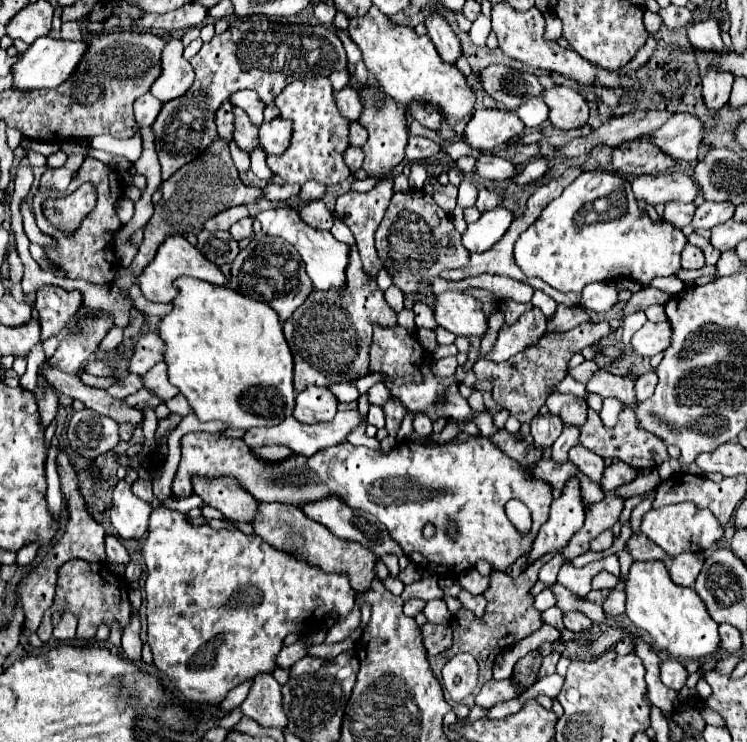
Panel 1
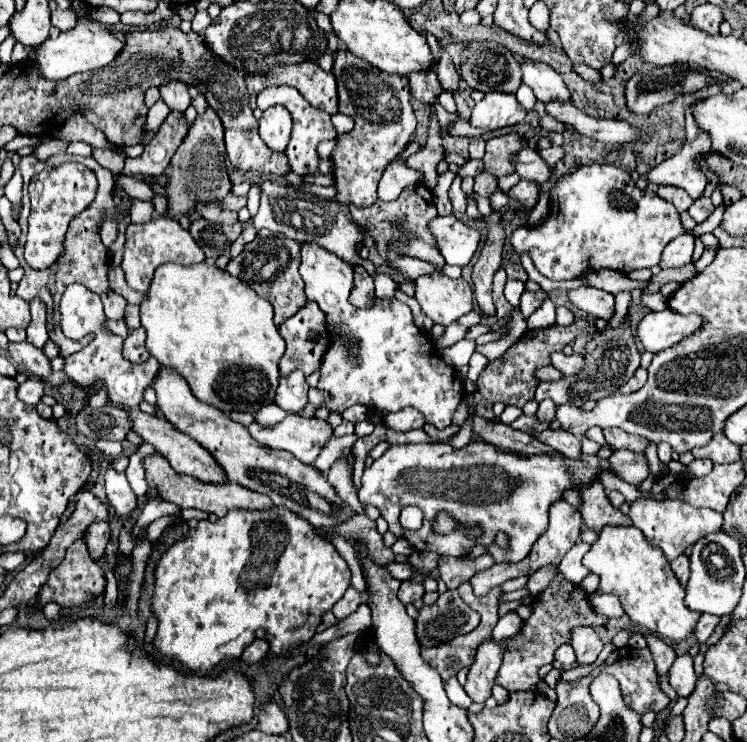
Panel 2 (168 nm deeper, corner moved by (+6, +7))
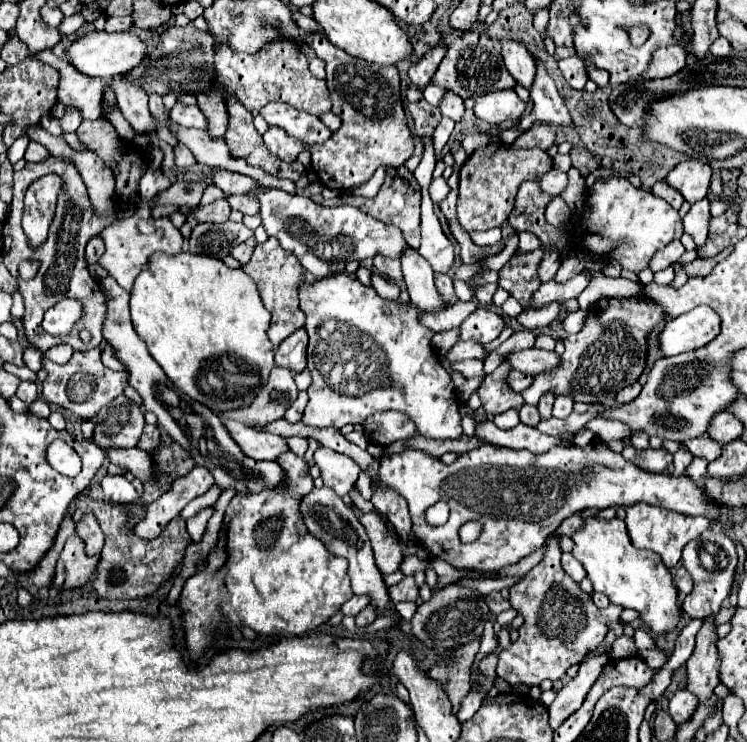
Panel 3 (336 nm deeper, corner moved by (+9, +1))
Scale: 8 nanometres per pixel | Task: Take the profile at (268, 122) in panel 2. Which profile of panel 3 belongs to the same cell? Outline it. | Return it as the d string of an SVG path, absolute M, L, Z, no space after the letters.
M322 32L306 34L306 44L326 62L326 84L332 96L332 112L340 116L342 126L320 144L306 144L272 126L264 134L266 148L284 162L292 162L296 160L296 154L308 150L318 180L332 188L360 186L370 180L378 166L402 166L412 156L414 140L402 110L400 76L396 66L378 66L354 58L330 44Z

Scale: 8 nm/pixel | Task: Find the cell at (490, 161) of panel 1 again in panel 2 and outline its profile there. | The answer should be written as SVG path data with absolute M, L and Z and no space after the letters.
M523 148L519 152L515 152L511 156L511 164L515 168L515 172L525 178L525 180L533 180L537 184L543 184L551 178L551 166L547 166L541 156L537 154L535 148Z

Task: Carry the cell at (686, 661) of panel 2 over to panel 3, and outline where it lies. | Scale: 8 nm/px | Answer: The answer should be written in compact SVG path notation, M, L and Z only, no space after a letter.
M678 690L678 692L674 694L674 698L670 700L670 710L668 710L668 712L670 712L672 720L674 720L678 726L682 726L684 722L688 722L688 718L692 718L696 706L698 706L698 698L696 698L692 692L688 692L688 690Z

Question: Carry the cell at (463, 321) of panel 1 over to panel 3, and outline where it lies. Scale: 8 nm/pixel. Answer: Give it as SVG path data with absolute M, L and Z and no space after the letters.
M406 248L402 252L402 276L406 282L406 288L410 292L410 300L424 312L438 312L446 304L442 296L438 294L432 278L432 268L426 258L418 254L414 248Z

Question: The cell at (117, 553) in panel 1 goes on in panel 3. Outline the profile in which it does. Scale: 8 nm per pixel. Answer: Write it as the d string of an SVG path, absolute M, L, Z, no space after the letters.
M94 514L82 516L80 522L76 524L76 532L84 540L88 554L98 554L102 550L102 546L104 546L104 534L102 534L100 524L94 518Z

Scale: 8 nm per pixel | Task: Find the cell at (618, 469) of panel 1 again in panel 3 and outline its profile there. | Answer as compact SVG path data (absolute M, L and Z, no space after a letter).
M626 446L622 450L622 456L636 466L642 466L644 470L654 470L654 472L664 472L672 464L672 454L668 454L664 448L646 448L646 450L636 450L634 446Z

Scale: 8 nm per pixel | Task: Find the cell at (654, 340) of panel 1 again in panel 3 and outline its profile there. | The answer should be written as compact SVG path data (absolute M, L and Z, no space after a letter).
M710 306L694 310L670 320L660 334L664 356L690 352L710 344L720 334L720 316Z

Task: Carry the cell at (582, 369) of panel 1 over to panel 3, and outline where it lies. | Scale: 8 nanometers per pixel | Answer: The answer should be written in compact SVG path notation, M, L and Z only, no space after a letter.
M510 370L510 374L506 376L506 384L514 390L514 392L522 392L526 390L526 386L530 386L532 376L530 374L522 374L518 370Z

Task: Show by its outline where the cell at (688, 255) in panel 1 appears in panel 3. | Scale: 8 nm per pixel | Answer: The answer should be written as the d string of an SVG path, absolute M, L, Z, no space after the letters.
M672 240L666 248L658 250L658 252L652 256L648 268L650 268L652 272L664 270L664 268L668 268L670 264L674 264L682 254L684 254L684 246L682 246L682 242L680 242L680 240Z

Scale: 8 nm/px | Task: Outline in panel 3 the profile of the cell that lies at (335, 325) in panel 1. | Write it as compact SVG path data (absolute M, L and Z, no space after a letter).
M304 328L288 336L276 350L276 366L288 368L294 374L302 372L306 368L306 342L308 334Z

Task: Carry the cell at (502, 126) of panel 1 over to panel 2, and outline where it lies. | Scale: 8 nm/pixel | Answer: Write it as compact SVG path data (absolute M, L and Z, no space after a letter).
M487 92L481 102L475 104L471 114L471 126L481 130L497 130L515 126L525 118L525 110L517 104L515 94Z

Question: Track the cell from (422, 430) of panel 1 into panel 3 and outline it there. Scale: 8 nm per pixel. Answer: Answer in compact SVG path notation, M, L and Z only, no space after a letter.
M394 410L372 414L366 418L366 422L362 426L364 426L366 438L380 446L388 446L396 440L408 440L410 436L416 434L410 418L406 414L394 412Z

